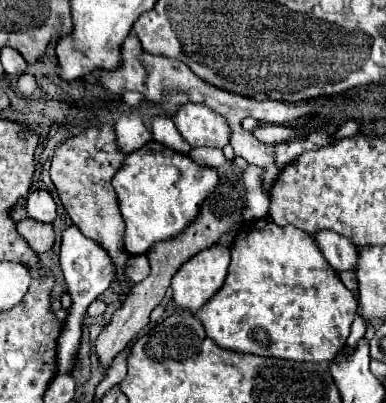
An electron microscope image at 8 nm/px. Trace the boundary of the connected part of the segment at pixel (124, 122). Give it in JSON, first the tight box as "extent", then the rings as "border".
{"extent":[116,116,152,154],"border":[[[122,116],[116,122],[116,138],[124,154],[130,154],[152,141],[146,135],[146,126],[138,116]]]}

